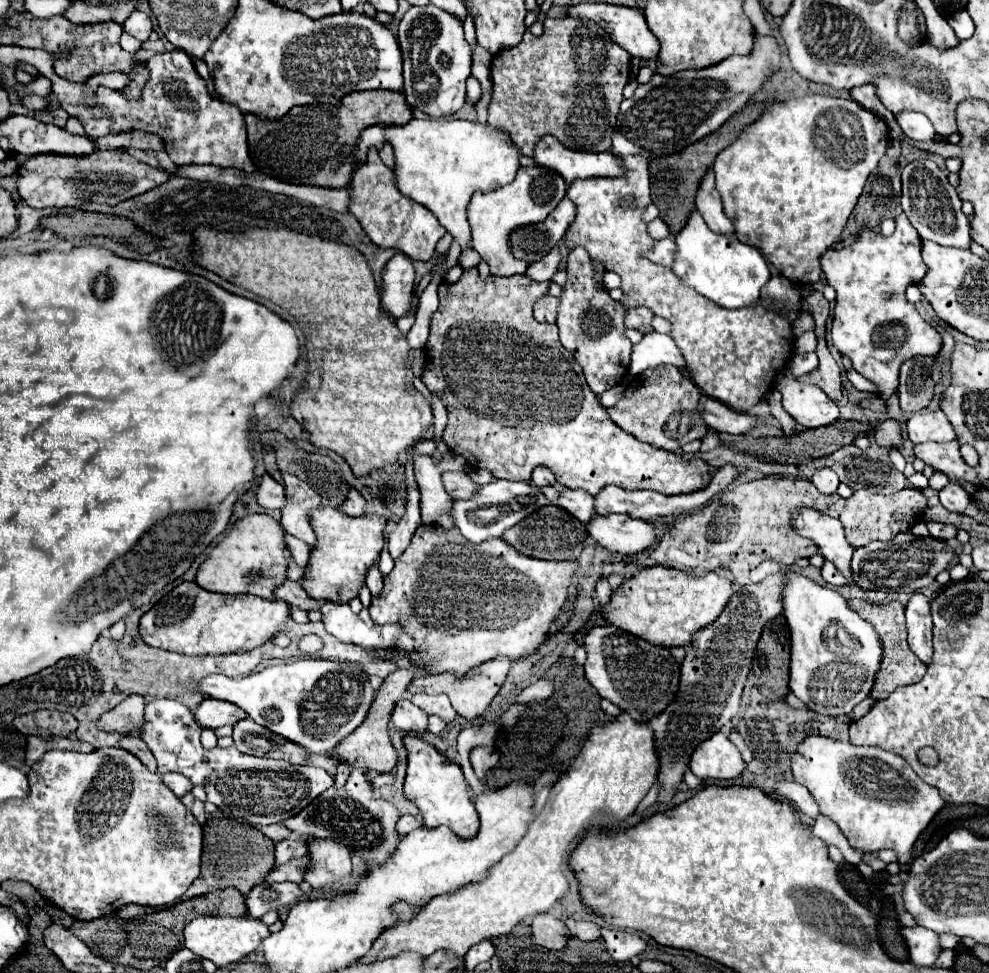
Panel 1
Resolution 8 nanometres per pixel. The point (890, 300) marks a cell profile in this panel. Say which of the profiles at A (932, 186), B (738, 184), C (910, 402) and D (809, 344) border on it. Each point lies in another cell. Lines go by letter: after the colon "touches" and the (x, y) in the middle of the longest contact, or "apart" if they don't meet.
A: touches (912, 224)
B: touches (820, 262)
C: touches (906, 360)
D: apart

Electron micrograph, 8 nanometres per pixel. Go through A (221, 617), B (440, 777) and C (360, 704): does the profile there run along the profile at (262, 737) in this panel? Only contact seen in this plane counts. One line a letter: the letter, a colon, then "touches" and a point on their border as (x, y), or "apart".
A: apart
B: apart
C: touches (278, 734)

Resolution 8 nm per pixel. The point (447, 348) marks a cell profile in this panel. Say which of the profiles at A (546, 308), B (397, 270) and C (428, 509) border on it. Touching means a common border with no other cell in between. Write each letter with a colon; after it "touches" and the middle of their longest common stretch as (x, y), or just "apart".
A: touches (533, 315)
B: apart
C: touches (461, 456)

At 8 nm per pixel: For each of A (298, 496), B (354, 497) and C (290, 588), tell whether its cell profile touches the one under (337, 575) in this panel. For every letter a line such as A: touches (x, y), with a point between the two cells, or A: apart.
A: touches (311, 525)
B: touches (349, 514)
C: touches (307, 593)

